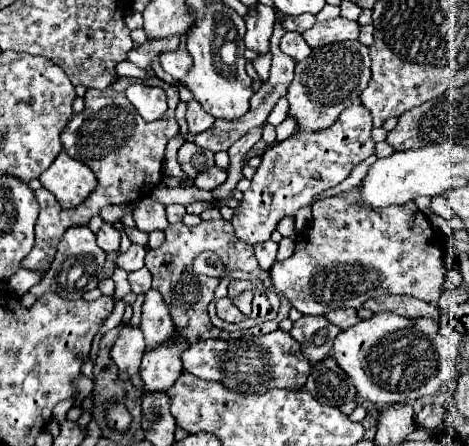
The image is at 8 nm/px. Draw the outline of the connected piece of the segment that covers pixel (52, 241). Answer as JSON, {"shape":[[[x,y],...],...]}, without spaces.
{"shape":[[[116,77],[114,83],[110,83],[104,91],[100,89],[88,89],[86,91],[86,107],[82,113],[72,115],[68,127],[62,131],[62,145],[64,151],[74,157],[80,163],[86,163],[92,171],[96,171],[98,187],[94,193],[74,209],[64,211],[56,199],[50,199],[50,193],[42,187],[36,191],[36,199],[40,203],[40,215],[36,221],[36,243],[30,251],[30,255],[22,261],[22,267],[26,269],[48,269],[56,247],[64,235],[64,231],[72,225],[88,225],[88,221],[100,213],[106,205],[120,205],[120,203],[136,203],[142,197],[146,197],[164,177],[164,149],[166,143],[178,135],[180,127],[174,117],[174,109],[178,103],[178,91],[168,85],[166,81],[158,77],[142,79],[144,85],[158,85],[168,95],[168,111],[156,119],[156,121],[144,121],[136,107],[126,99],[124,91],[128,85],[138,83],[140,79],[126,79]]]}

